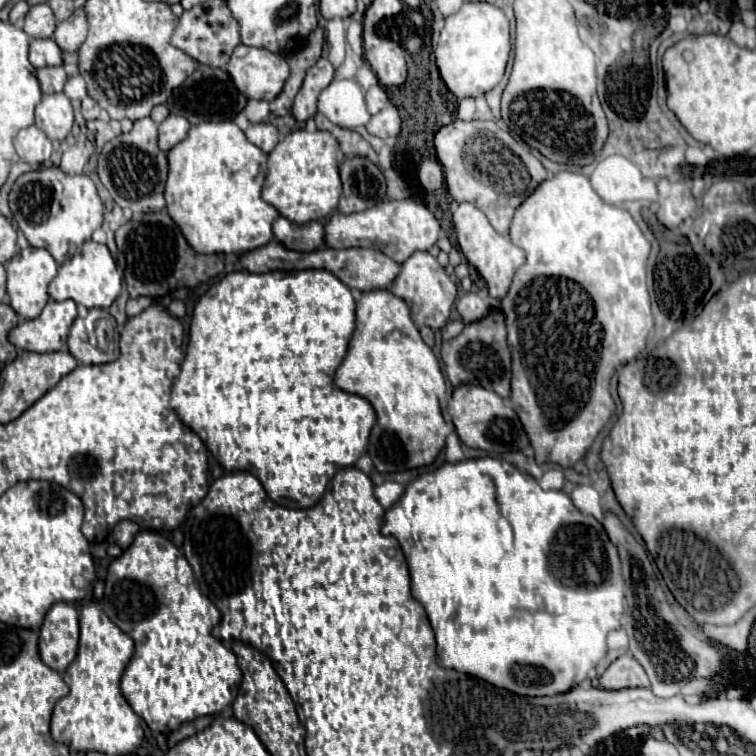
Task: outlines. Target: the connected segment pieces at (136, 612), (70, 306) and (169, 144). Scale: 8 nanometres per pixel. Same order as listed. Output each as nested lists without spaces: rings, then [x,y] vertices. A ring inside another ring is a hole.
[[[141,530],[135,536],[133,544],[115,558],[107,570],[103,610],[113,618],[113,624],[125,630],[135,642],[135,654],[121,678],[121,692],[133,712],[143,718],[153,732],[167,734],[177,730],[181,722],[219,714],[235,700],[241,682],[237,658],[211,634],[213,626],[221,622],[221,612],[201,594],[189,562],[171,540],[153,530]]]
[[[49,300],[41,316],[25,320],[9,332],[9,342],[29,352],[57,352],[65,348],[69,328],[77,316],[73,300]]]
[[[169,114],[161,124],[159,124],[159,148],[161,150],[171,150],[175,144],[179,144],[181,140],[185,140],[187,132],[189,132],[189,120]]]

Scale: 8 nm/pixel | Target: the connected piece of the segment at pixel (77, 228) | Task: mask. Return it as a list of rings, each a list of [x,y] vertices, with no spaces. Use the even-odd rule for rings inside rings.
[[[57,166],[21,174],[9,192],[9,208],[29,244],[49,250],[59,264],[81,248],[103,222],[103,202],[95,182],[85,174],[63,174]]]

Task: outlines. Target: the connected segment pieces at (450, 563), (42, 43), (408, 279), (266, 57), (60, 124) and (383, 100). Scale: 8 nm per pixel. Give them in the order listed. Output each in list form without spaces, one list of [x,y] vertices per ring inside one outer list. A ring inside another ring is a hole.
[[[475,458],[455,464],[443,464],[441,468],[421,474],[407,488],[405,494],[385,512],[383,534],[395,536],[403,548],[403,554],[411,572],[411,592],[427,610],[429,622],[437,638],[437,660],[443,668],[453,668],[469,676],[481,678],[497,688],[521,696],[555,696],[575,688],[587,678],[591,668],[605,656],[605,638],[611,630],[619,628],[623,614],[623,576],[617,548],[609,542],[603,526],[593,518],[581,514],[571,498],[561,490],[543,490],[535,478],[521,474],[513,464],[497,458]]]
[[[33,38],[29,44],[29,62],[35,68],[59,66],[61,64],[61,48],[55,44],[55,40]]]
[[[417,252],[401,264],[401,272],[395,278],[391,292],[407,302],[415,324],[425,324],[433,330],[439,330],[449,322],[451,308],[455,306],[455,300],[457,300],[457,286],[445,274],[445,270],[437,262],[437,258],[433,258],[429,252]]]
[[[239,44],[229,60],[229,76],[245,98],[273,100],[289,76],[289,66],[283,56]]]
[[[45,94],[35,108],[35,126],[45,130],[51,140],[63,140],[73,126],[73,108],[61,94]]]
[[[377,84],[377,86],[373,86],[373,88],[369,88],[369,92],[367,92],[365,100],[367,100],[367,110],[369,110],[371,114],[377,114],[377,112],[379,112],[379,110],[383,110],[383,108],[387,106],[387,102],[389,102],[385,88],[383,88],[383,86],[379,86],[379,84]]]

